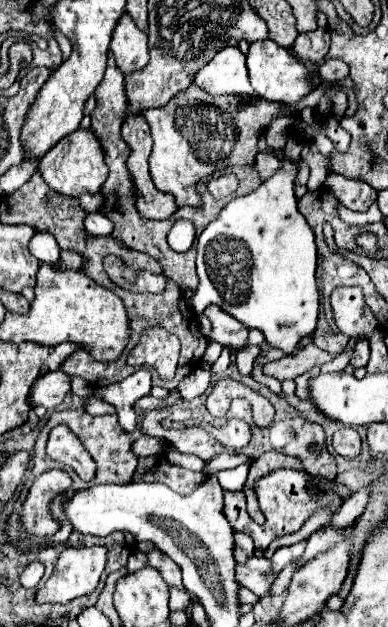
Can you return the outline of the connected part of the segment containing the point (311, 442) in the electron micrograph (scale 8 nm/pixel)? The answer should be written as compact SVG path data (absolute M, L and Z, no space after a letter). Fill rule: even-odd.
M231 362L227 370L215 372L215 374L211 376L211 382L217 382L219 378L225 378L225 376L229 376L229 378L233 378L233 380L239 380L239 382L255 388L255 390L257 390L259 394L263 394L263 396L273 404L273 408L275 408L275 418L273 418L271 426L267 426L267 428L259 428L259 426L253 424L251 418L247 418L247 422L251 424L253 438L251 438L249 446L243 448L243 450L239 450L239 452L245 452L247 456L257 458L257 456L261 456L261 454L265 454L265 452L269 452L269 450L277 450L277 452L283 452L283 454L289 454L289 456L299 458L305 472L309 472L309 474L313 474L313 476L321 476L321 478L325 478L325 480L335 480L335 476L337 476L335 458L333 458L333 456L327 452L327 448L325 448L325 432L323 432L321 426L303 420L295 408L291 408L283 398L275 396L267 386L261 386L261 384L255 382L251 376L243 376L243 374L237 370L235 362ZM273 428L275 428L275 434L271 434ZM259 450L261 450L261 452L259 452Z

